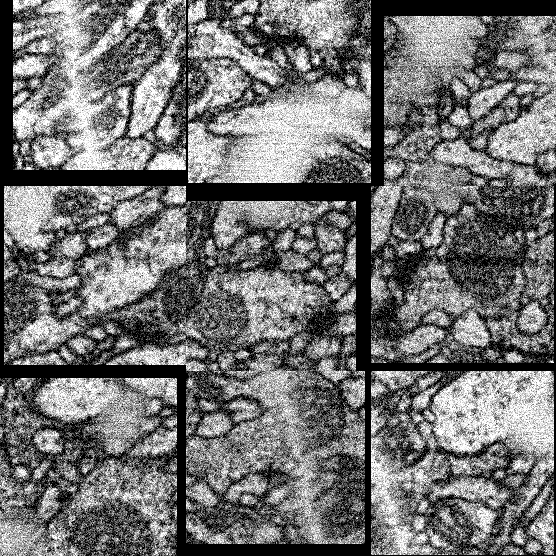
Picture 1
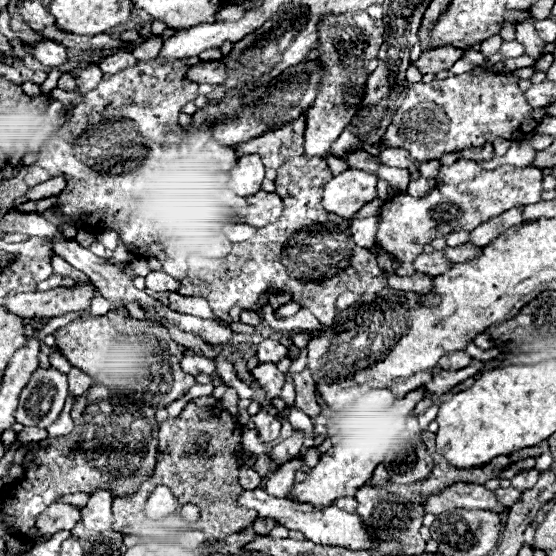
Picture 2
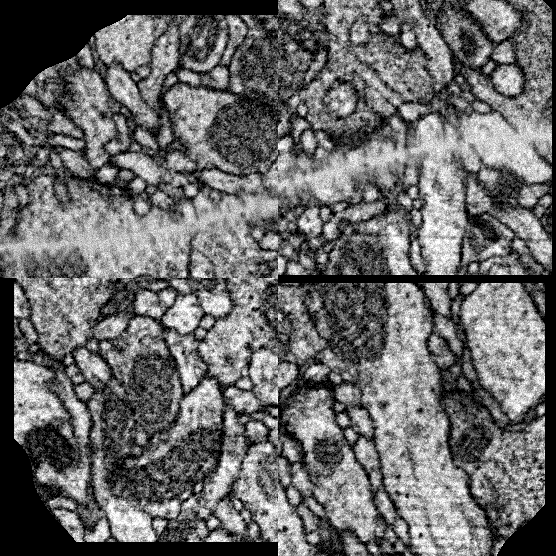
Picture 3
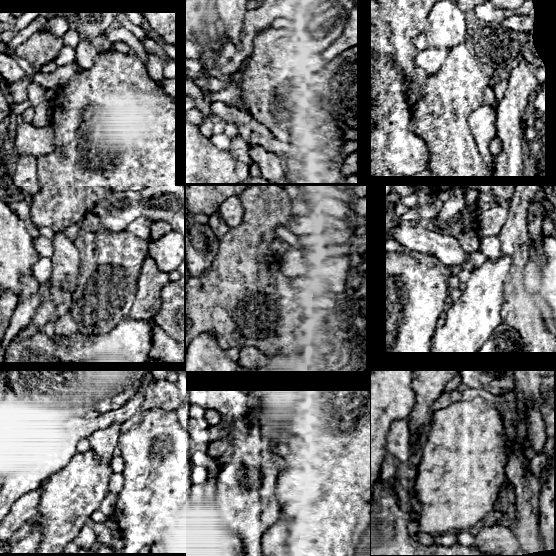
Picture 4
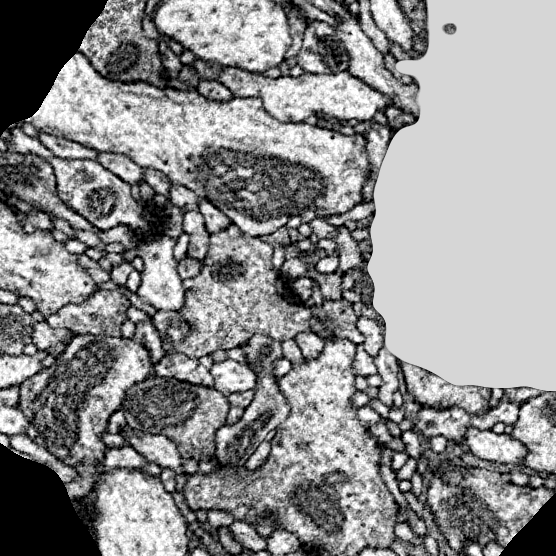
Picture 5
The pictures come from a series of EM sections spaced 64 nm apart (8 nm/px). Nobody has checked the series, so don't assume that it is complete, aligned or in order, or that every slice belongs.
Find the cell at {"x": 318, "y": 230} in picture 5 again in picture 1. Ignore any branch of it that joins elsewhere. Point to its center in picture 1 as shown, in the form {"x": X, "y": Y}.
{"x": 266, "y": 533}

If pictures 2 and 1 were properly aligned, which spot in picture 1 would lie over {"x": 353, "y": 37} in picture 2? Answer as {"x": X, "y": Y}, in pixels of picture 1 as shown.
{"x": 177, "y": 13}

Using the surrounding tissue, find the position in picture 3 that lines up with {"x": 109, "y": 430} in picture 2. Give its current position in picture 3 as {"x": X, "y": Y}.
{"x": 275, "y": 64}

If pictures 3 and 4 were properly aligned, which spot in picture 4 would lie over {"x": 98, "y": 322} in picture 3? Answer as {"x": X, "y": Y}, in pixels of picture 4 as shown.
{"x": 90, "y": 215}

